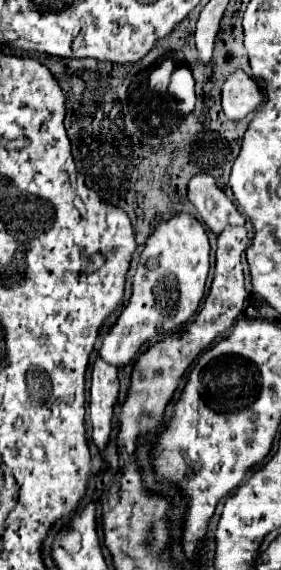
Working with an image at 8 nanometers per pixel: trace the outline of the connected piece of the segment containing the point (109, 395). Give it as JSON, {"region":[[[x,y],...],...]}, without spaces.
{"region":[[[98,356],[94,360],[94,366],[92,366],[90,398],[88,398],[92,438],[98,446],[98,450],[104,450],[106,442],[108,442],[118,390],[120,390],[120,384],[118,384],[118,376],[116,376],[116,366],[104,362]]]}

